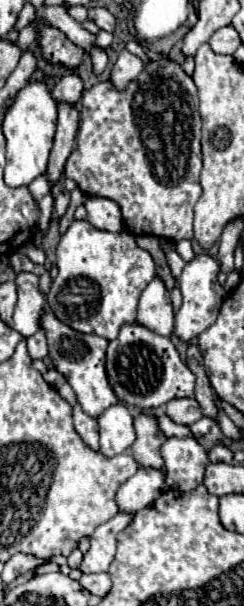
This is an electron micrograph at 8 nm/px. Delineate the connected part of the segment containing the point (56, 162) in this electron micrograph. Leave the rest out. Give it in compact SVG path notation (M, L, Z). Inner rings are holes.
M60 101L58 103L56 137L54 137L54 147L52 147L52 153L50 153L50 163L48 163L50 185L60 179L64 163L66 163L70 151L72 151L76 131L78 131L78 109L76 109L76 105Z

